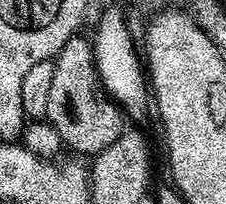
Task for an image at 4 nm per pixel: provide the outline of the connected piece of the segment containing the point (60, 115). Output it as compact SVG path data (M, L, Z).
M88 37L68 38L58 52L53 67L55 77L47 103L45 118L59 132L62 143L77 154L96 156L103 148L111 148L123 129L123 111L105 91L105 85L93 59L93 44Z

